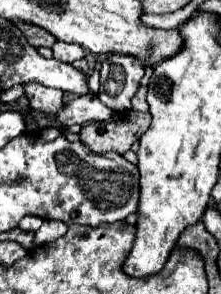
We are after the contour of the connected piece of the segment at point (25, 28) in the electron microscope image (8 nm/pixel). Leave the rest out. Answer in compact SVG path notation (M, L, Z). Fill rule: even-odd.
M19 22L17 26L19 26L19 30L25 34L25 38L29 40L29 44L35 46L35 48L39 48L39 46L51 48L51 46L57 42L57 38L55 38L53 34L49 34L47 30L43 30L43 28L39 28L39 26L25 24L25 22Z

